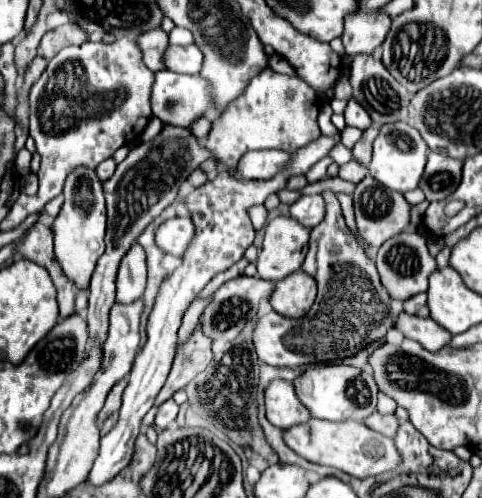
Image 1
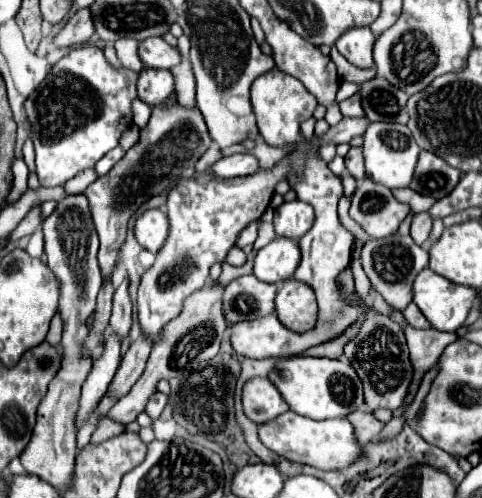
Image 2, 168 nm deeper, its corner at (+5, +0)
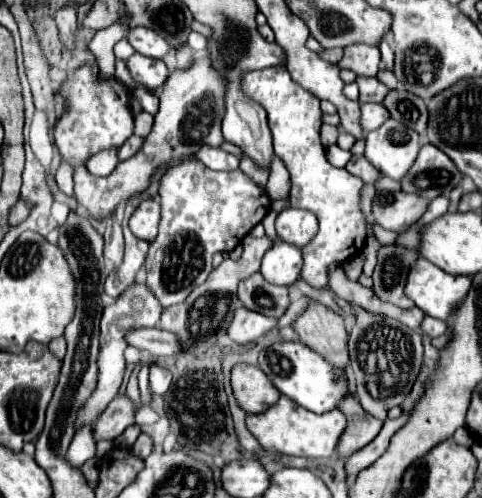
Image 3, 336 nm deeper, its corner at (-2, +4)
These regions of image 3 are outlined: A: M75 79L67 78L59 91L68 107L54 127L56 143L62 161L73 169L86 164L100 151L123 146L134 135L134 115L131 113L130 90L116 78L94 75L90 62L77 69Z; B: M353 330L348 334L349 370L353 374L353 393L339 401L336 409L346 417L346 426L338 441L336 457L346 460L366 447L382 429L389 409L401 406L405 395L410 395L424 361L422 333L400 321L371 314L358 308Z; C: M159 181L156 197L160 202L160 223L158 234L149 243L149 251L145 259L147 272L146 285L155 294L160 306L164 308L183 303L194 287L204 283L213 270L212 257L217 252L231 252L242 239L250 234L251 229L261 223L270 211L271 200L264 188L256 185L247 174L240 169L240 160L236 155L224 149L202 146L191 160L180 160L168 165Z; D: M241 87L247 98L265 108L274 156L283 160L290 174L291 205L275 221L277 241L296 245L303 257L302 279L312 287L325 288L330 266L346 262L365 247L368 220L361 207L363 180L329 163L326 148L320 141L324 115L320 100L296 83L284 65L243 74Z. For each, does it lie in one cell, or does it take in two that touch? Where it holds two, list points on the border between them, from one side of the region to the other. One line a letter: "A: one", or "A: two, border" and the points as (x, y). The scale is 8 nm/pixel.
A: one
B: two, border (353, 393), (358, 402), (382, 422)
C: two, border (195, 159), (200, 160), (206, 166), (215, 170), (226, 171), (239, 168)
D: two, border (290, 206), (308, 210), (317, 222), (315, 233), (301, 249)

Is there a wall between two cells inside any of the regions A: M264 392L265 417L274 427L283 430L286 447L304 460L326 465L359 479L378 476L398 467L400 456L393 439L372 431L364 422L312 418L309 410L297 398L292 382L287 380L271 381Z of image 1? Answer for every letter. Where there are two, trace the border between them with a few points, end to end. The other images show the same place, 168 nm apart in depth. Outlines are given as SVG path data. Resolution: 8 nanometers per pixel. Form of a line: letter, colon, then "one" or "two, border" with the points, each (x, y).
A: two, border (311, 418), (289, 426), (283, 431)

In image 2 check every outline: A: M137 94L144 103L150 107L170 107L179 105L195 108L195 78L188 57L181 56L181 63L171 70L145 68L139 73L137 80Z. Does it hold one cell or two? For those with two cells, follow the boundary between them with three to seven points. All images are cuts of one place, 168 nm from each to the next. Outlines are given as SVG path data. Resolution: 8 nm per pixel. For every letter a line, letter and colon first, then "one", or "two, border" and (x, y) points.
A: two, border (171, 70), (176, 87), (177, 101)

